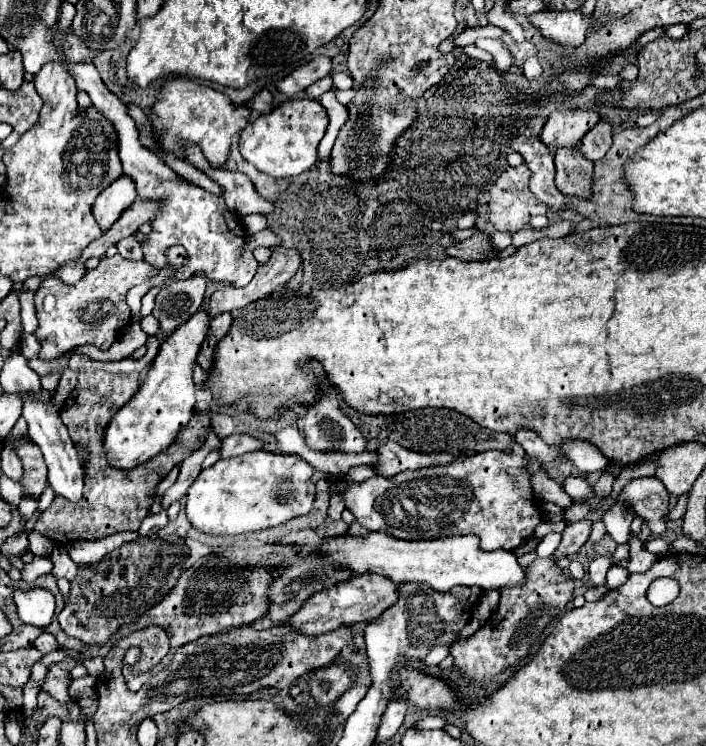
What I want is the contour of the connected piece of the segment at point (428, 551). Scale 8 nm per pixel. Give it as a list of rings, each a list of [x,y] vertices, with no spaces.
[[[369,533],[365,537],[341,535],[321,545],[321,553],[333,563],[351,569],[353,573],[377,573],[393,579],[395,583],[425,583],[431,589],[447,593],[451,587],[467,585],[489,589],[503,589],[511,585],[523,585],[525,567],[519,565],[513,551],[483,551],[479,549],[479,537],[445,537],[433,541],[403,541],[387,533]]]

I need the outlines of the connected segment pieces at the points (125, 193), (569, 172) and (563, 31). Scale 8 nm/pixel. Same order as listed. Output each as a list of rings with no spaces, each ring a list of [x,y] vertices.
[[[127,175],[119,177],[119,181],[113,181],[107,189],[103,189],[103,193],[99,193],[93,205],[93,215],[103,231],[107,231],[119,219],[131,201],[135,201],[135,195],[135,183]]]
[[[575,145],[573,149],[557,149],[555,151],[555,185],[565,195],[579,195],[589,197],[591,195],[591,171],[593,161],[587,161]]]
[[[539,11],[529,17],[531,25],[545,37],[567,47],[583,45],[587,29],[591,29],[591,15],[577,11]]]

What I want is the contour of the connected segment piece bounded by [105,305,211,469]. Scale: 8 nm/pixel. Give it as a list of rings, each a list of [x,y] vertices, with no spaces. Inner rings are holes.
[[[203,305],[203,309],[199,309],[189,321],[167,335],[139,391],[109,421],[105,431],[105,451],[113,467],[131,469],[149,461],[157,453],[165,451],[175,441],[177,433],[189,423],[195,407],[193,369],[197,367],[197,353],[207,337],[209,321],[211,317],[207,313],[207,305]]]

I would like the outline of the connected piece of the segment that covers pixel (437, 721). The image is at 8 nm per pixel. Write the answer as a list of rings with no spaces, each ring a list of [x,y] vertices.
[[[427,715],[417,721],[419,729],[443,729],[447,725],[447,719],[443,715]]]

